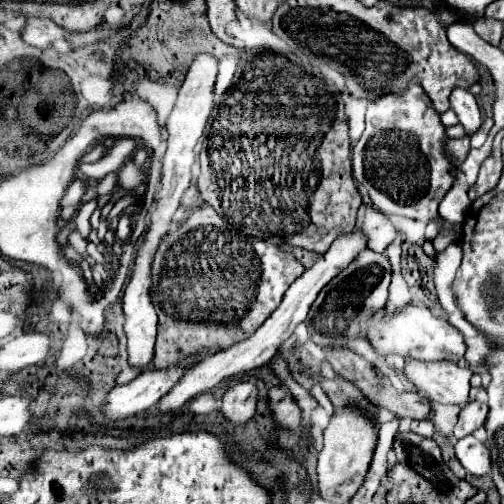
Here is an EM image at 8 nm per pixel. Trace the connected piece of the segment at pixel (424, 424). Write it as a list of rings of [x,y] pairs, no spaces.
[[[412,421],[412,425],[410,425],[410,429],[414,431],[414,433],[418,433],[418,435],[422,435],[422,437],[432,437],[432,433],[434,433],[434,425],[430,423],[430,421]]]

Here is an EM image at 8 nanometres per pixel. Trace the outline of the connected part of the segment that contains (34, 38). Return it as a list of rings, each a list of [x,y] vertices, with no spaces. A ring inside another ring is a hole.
[[[28,17],[22,29],[22,41],[34,47],[48,47],[64,37],[66,33],[62,27],[58,27],[52,19],[42,19],[42,17]]]

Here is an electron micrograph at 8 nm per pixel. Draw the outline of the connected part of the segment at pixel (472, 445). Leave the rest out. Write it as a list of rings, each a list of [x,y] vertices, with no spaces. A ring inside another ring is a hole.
[[[468,435],[456,441],[456,457],[472,475],[486,475],[490,471],[490,451],[476,437]]]

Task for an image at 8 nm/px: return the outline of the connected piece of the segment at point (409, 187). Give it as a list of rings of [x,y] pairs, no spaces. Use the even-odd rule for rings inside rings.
[[[410,81],[406,89],[398,93],[386,93],[368,103],[366,131],[362,133],[360,141],[354,145],[352,155],[370,155],[374,163],[354,163],[352,161],[354,179],[362,185],[362,189],[370,195],[372,205],[380,211],[390,211],[402,217],[424,221],[424,223],[438,219],[438,203],[442,201],[444,193],[452,187],[452,181],[456,175],[454,165],[448,161],[448,157],[442,151],[444,141],[446,141],[446,135],[444,135],[444,125],[440,121],[440,113],[434,109],[422,85],[418,81]]]

